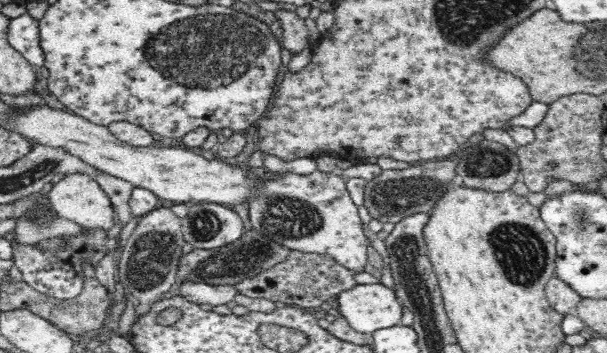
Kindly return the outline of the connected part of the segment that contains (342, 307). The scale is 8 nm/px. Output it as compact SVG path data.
M382 283L355 284L339 294L339 316L343 316L355 331L373 333L401 323L402 304Z

